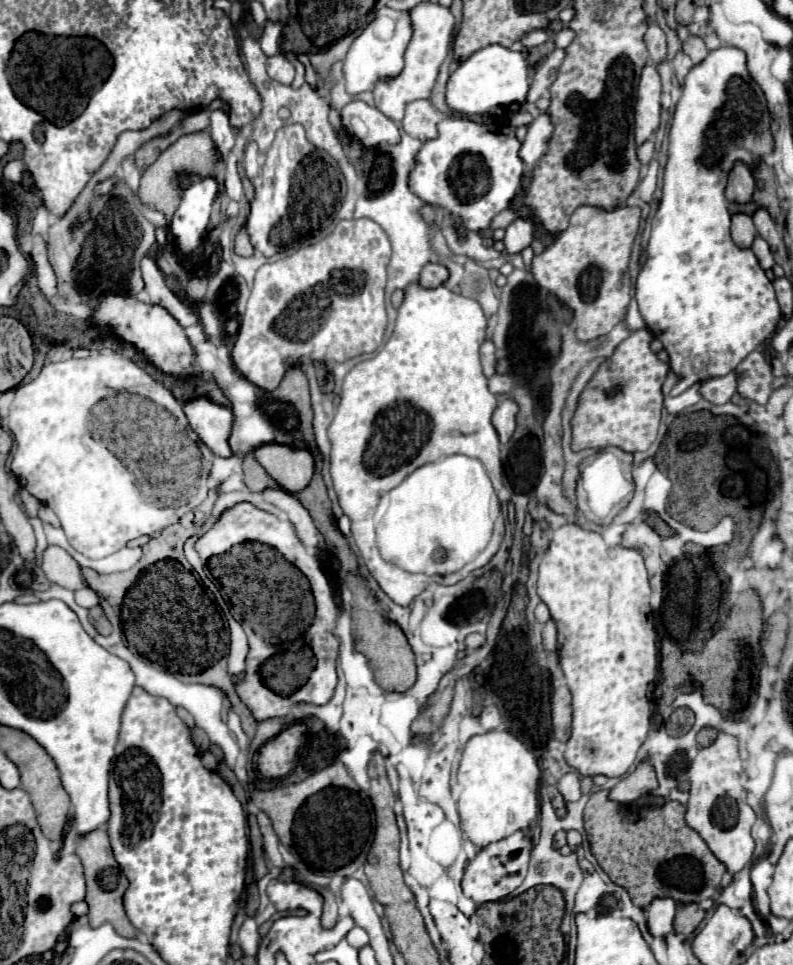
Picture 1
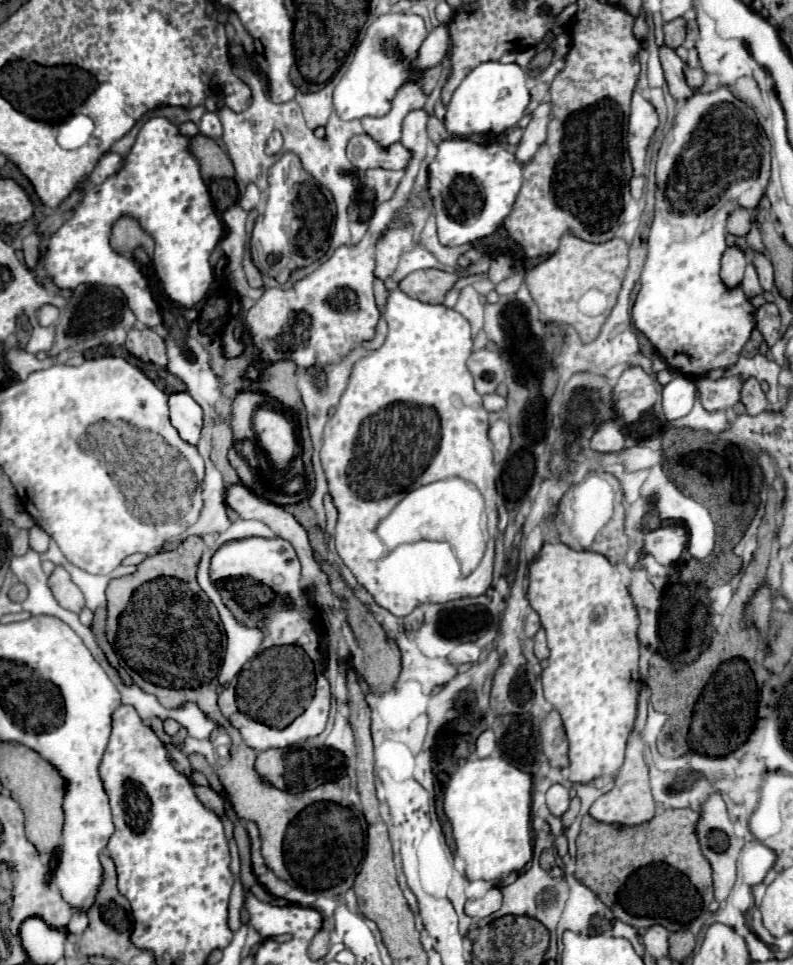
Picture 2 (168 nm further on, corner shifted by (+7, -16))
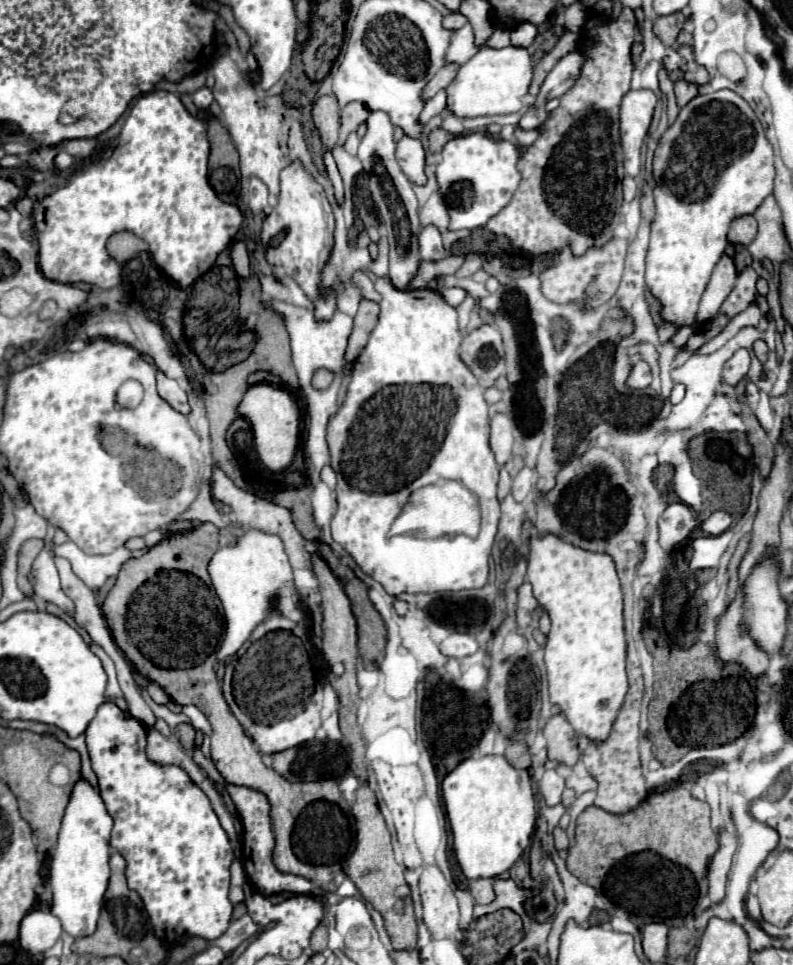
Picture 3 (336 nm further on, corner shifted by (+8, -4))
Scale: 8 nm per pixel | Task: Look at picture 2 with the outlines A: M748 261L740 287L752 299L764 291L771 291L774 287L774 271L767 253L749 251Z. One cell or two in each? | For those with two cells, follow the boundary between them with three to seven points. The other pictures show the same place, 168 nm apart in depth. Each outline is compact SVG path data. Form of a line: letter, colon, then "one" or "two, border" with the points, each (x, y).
A: two, border (749, 261), (754, 265), (763, 291)

